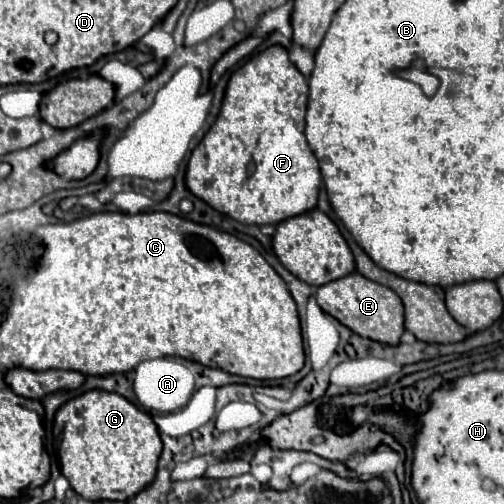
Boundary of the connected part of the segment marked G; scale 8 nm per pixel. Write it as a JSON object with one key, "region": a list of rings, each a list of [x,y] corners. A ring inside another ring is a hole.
{"region":[[[89,390],[71,398],[55,412],[53,440],[57,444],[61,474],[85,500],[127,500],[141,492],[157,470],[161,438],[151,416],[121,394]]]}

